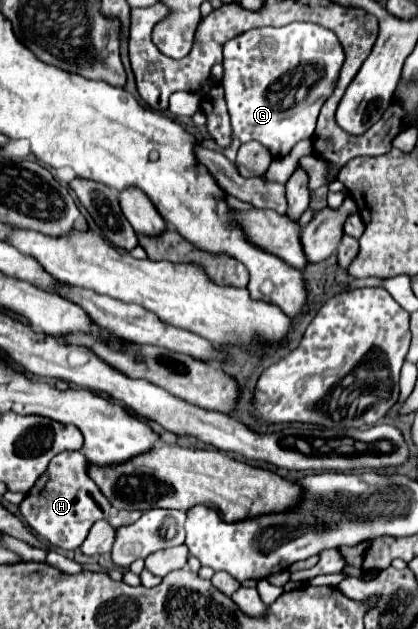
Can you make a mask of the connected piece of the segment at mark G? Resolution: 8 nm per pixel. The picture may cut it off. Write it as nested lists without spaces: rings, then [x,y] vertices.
[[[311,23],[249,29],[225,43],[223,87],[233,137],[241,143],[259,141],[279,159],[301,141],[313,137],[325,99],[333,93],[343,49],[329,29]]]

